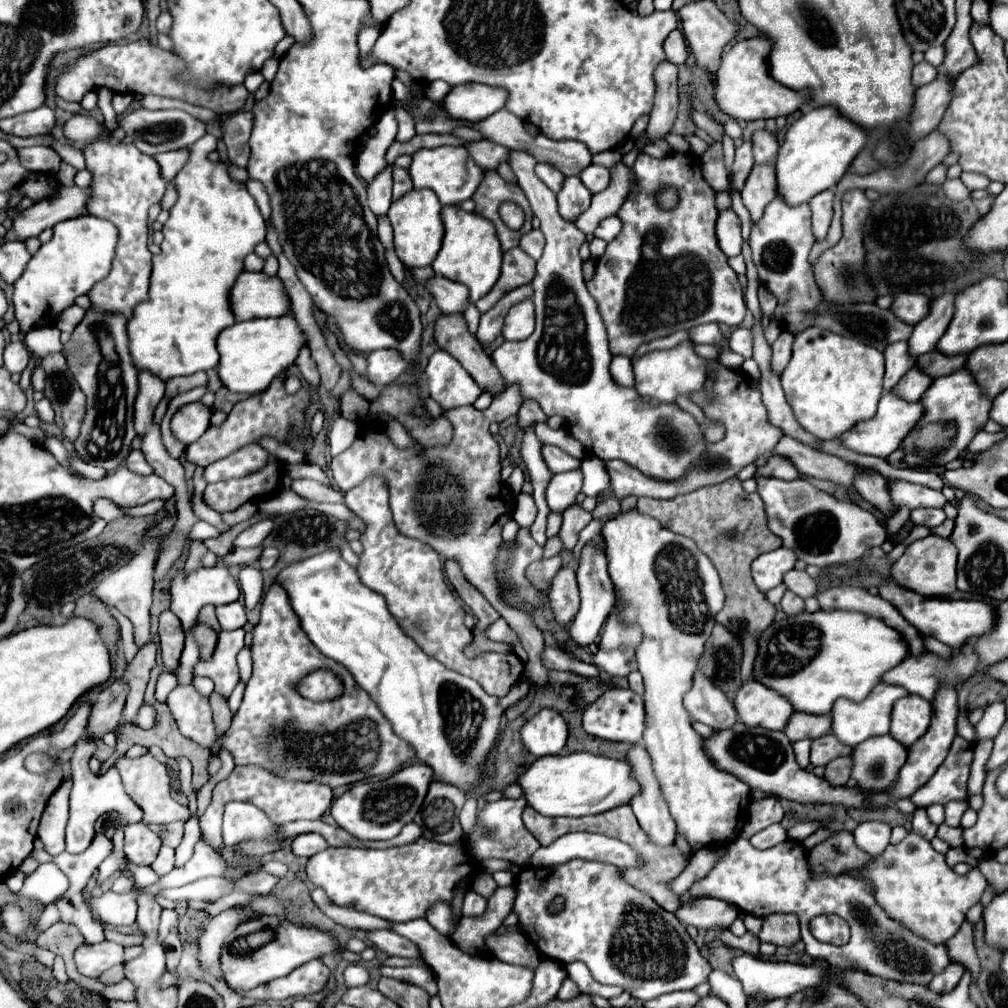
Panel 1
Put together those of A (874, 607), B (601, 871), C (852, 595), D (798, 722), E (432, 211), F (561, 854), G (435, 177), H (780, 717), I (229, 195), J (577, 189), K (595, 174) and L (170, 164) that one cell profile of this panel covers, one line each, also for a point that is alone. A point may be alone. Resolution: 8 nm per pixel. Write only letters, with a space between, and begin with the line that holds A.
A C
B
D
E
F
G
H
I
J
K
L

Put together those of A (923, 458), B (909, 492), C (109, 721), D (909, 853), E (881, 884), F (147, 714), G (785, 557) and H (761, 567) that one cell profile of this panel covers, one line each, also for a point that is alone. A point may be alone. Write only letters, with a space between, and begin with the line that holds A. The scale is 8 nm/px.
A
B
C
D E
F
G H

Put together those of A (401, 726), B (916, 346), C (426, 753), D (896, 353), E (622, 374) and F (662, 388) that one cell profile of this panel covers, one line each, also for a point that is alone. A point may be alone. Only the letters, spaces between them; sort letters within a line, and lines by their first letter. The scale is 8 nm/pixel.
A C
B
D
E
F

